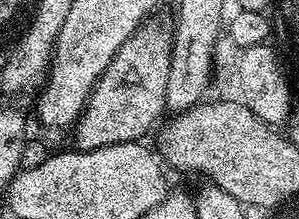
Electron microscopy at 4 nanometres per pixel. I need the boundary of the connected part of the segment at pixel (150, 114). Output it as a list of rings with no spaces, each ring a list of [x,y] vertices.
[[[149,22],[138,28],[131,38],[123,42],[123,46],[119,46],[115,58],[111,58],[107,70],[93,88],[93,93],[89,95],[89,100],[85,103],[85,108],[72,129],[73,140],[77,143],[74,144],[76,151],[91,151],[115,143],[140,141],[149,131],[150,133],[154,131],[155,125],[162,119],[160,116],[166,115],[167,74],[171,70],[173,38],[168,27],[160,28],[159,25],[153,23]]]

